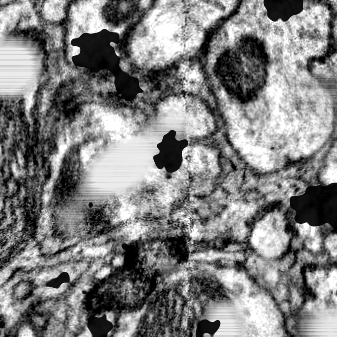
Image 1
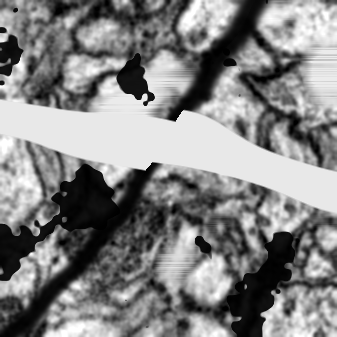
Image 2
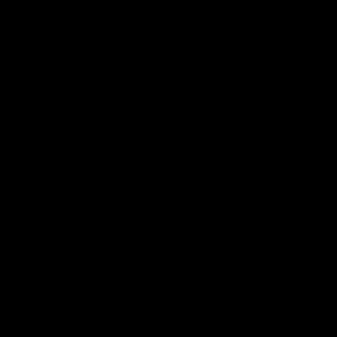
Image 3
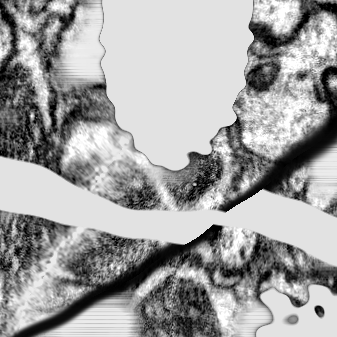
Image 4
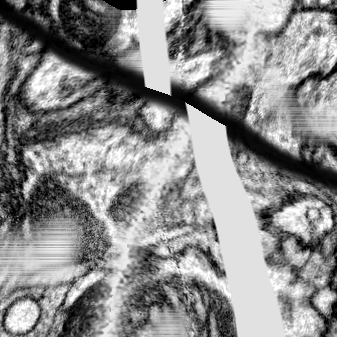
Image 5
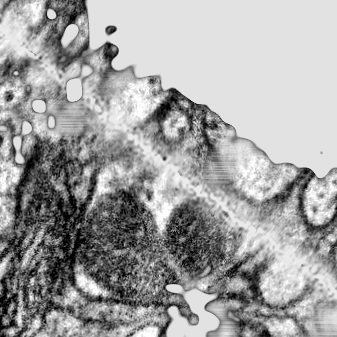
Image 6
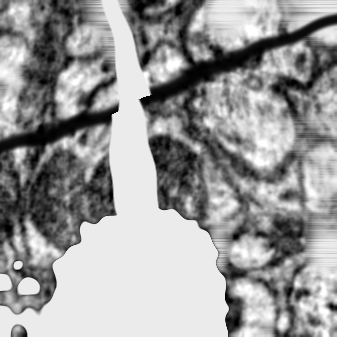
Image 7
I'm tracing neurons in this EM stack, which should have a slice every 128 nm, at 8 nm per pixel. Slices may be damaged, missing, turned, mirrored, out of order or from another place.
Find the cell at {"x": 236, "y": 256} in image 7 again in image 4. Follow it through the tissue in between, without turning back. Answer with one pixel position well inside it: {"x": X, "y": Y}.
{"x": 238, "y": 238}

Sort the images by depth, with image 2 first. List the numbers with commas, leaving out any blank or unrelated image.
2, 7, 6, 4, 5, 1

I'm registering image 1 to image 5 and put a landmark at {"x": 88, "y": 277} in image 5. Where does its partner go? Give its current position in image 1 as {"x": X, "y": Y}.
{"x": 107, "y": 262}

